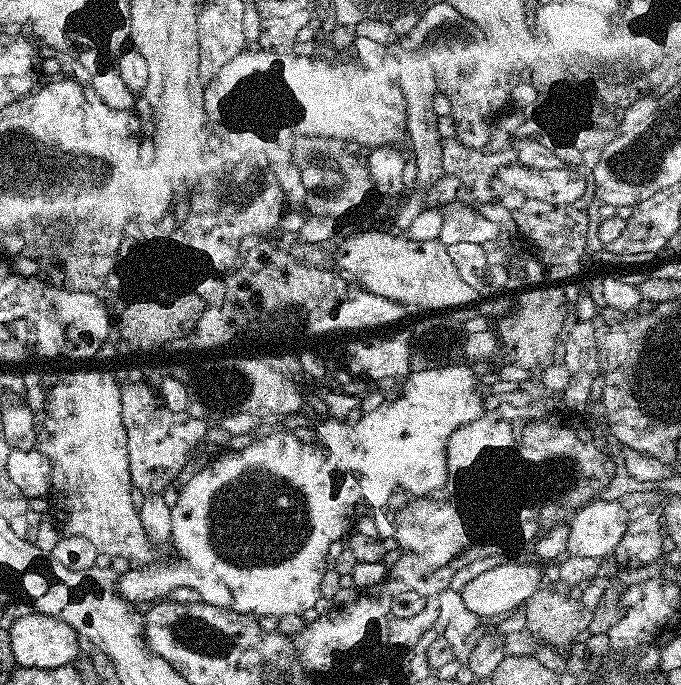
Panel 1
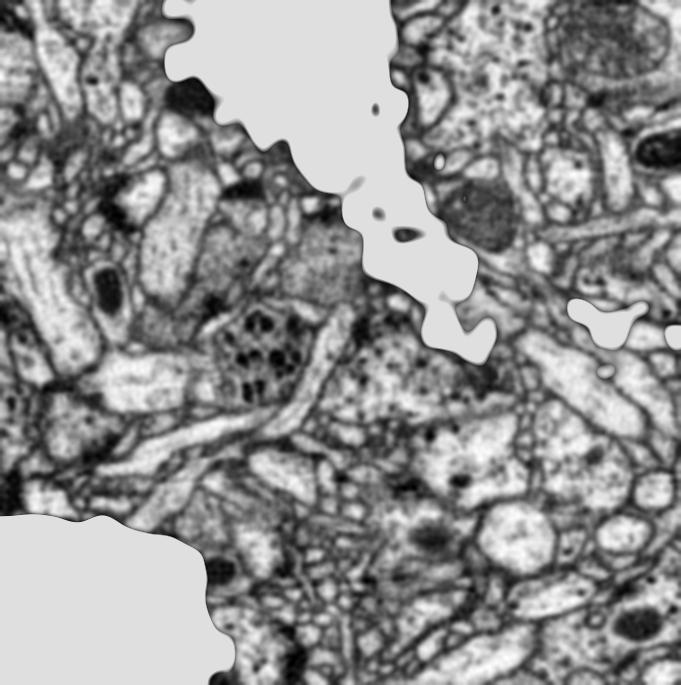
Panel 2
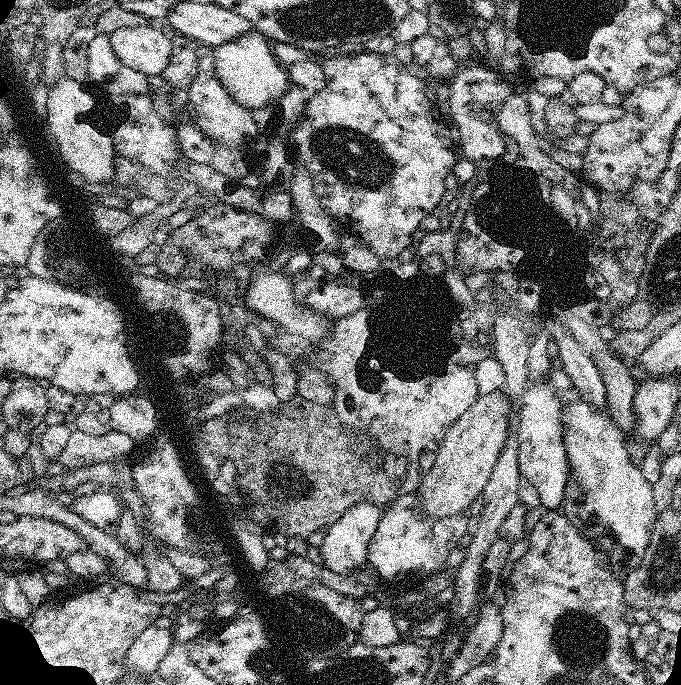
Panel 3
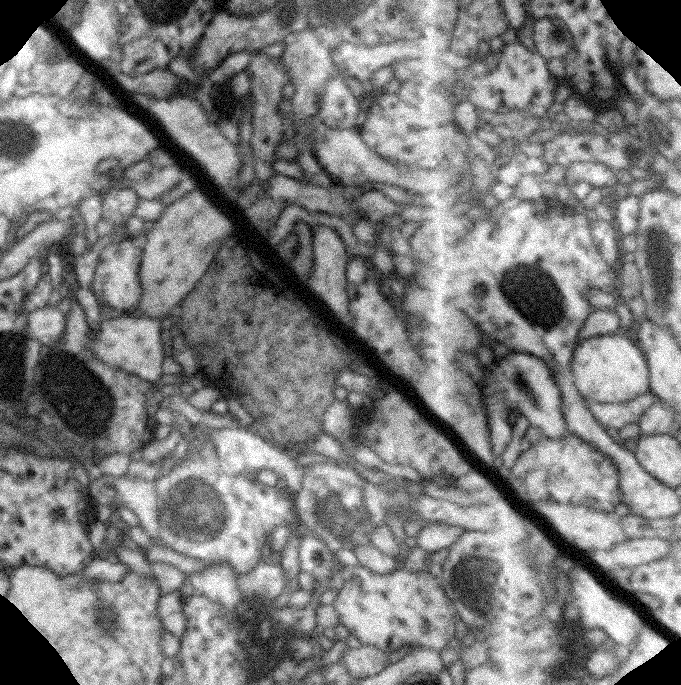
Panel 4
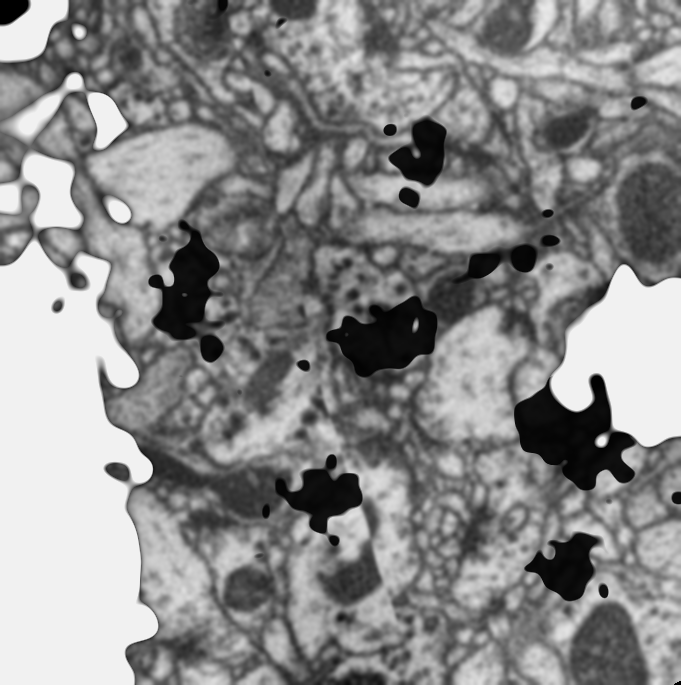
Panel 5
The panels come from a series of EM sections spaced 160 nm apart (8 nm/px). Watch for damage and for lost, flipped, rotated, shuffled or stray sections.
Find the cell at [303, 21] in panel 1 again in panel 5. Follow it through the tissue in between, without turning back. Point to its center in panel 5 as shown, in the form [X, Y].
[129, 104]

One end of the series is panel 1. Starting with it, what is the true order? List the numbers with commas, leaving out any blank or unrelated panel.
1, 5, 2, 4, 3

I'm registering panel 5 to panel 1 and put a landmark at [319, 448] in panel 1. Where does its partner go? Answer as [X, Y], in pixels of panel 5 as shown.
[356, 438]

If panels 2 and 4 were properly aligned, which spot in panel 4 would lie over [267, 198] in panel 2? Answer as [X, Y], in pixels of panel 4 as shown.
[194, 364]

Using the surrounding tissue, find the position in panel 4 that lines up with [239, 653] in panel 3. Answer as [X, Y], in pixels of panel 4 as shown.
[42, 526]

